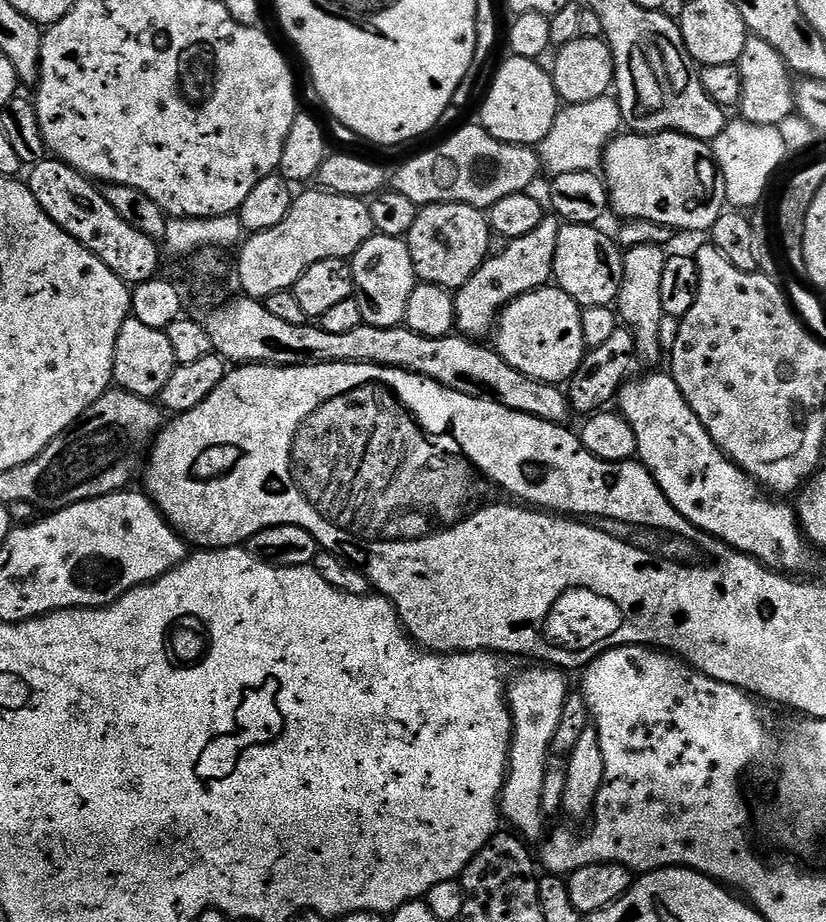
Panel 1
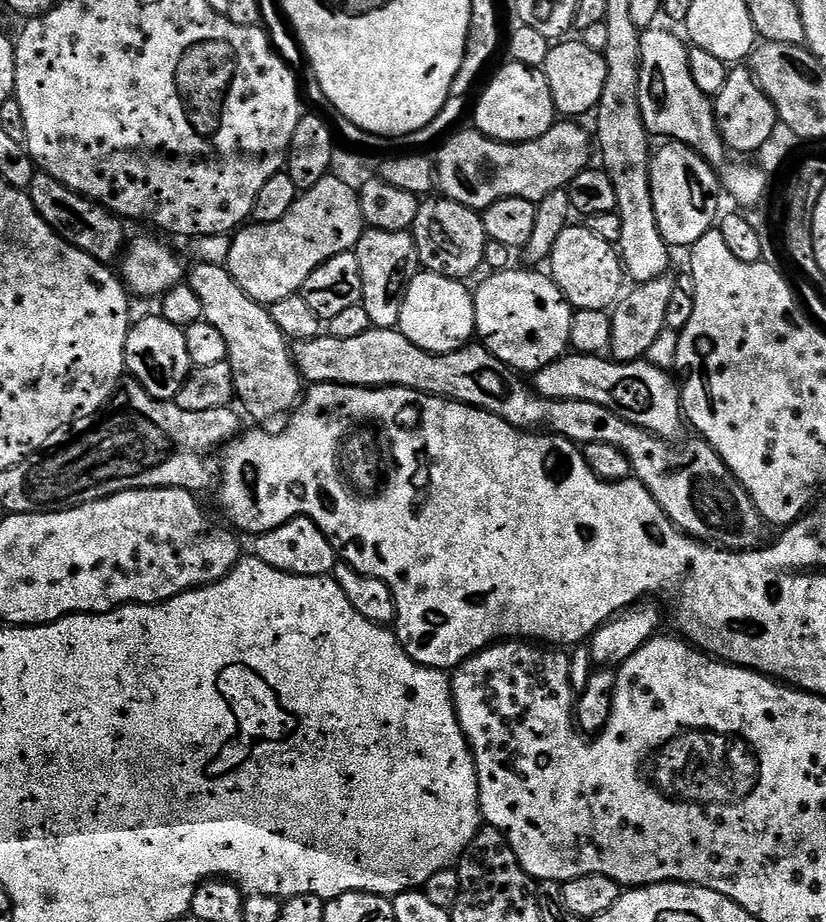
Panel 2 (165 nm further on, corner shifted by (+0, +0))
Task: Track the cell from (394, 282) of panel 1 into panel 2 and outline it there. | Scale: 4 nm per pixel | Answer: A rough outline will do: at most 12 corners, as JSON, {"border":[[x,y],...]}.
{"border":[[368,228],[354,249],[374,328],[396,328],[422,270],[411,231]]}

